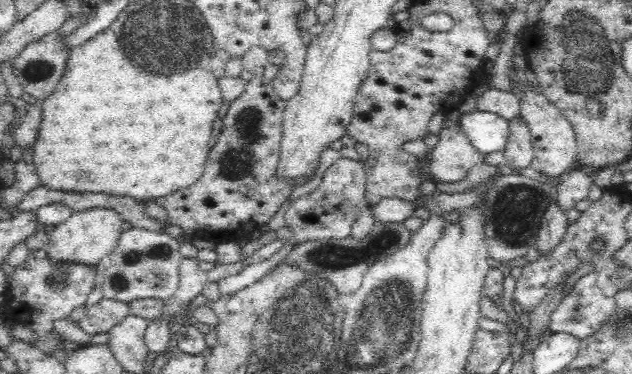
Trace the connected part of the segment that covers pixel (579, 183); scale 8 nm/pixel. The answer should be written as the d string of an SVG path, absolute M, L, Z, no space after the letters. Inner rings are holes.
M573 167L556 186L557 199L555 204L566 214L567 211L575 209L575 204L588 198L591 184L592 181L589 179L587 169Z

